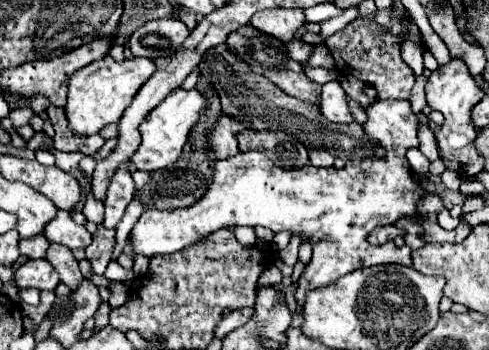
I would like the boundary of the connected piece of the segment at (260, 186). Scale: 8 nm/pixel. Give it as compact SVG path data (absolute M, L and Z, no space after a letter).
M378 99L372 107L366 109L368 121L366 121L366 133L380 141L380 145L386 147L386 157L384 159L366 159L366 161L348 161L344 169L314 169L312 165L304 169L280 169L274 167L272 161L260 153L260 151L248 151L248 153L236 153L234 157L228 157L224 161L214 163L214 181L208 187L208 193L196 205L184 207L184 209L172 209L172 211L156 211L156 209L146 209L138 223L134 225L130 237L134 243L134 251L154 257L154 255L170 255L178 253L190 245L196 245L204 241L210 233L222 227L236 227L236 225L248 225L248 227L268 227L272 231L290 231L290 233L302 233L304 241L308 241L314 249L312 261L304 269L300 277L300 285L296 291L296 299L302 305L304 297L308 291L326 287L338 277L364 269L364 267L374 267L374 265L384 265L384 263L400 263L412 267L412 249L410 247L396 247L394 243L386 245L370 245L366 241L368 233L378 227L378 225L392 225L402 217L410 217L424 225L424 239L426 241L438 241L438 243L460 243L468 237L470 227L466 223L460 223L454 231L446 231L438 225L436 217L438 211L444 207L438 195L430 195L420 189L412 173L408 171L408 161L406 161L406 151L410 147L418 147L418 119L410 109L408 101L400 99Z

